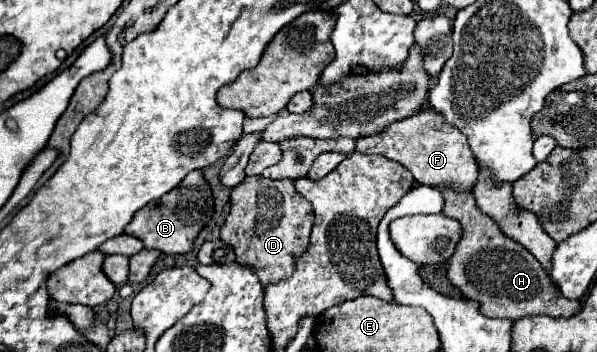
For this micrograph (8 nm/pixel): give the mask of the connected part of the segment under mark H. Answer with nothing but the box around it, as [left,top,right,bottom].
[436,187,580,321]

